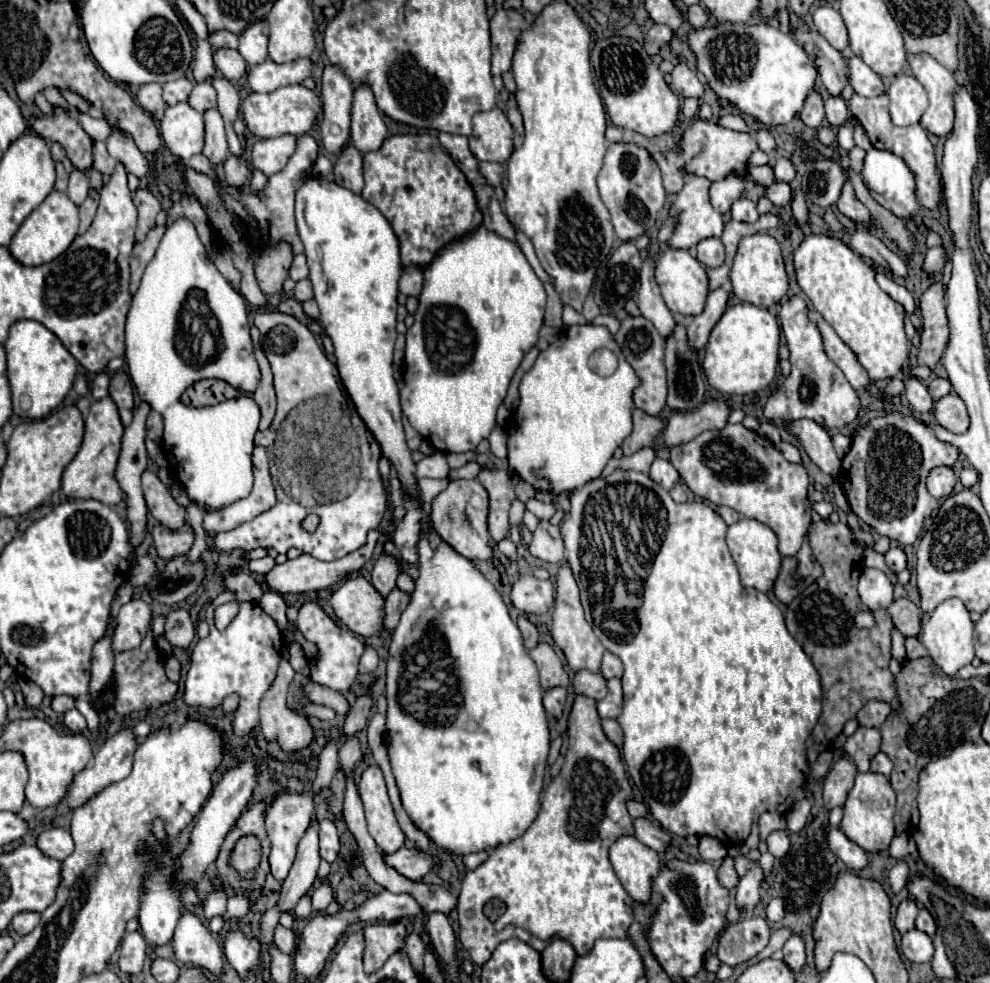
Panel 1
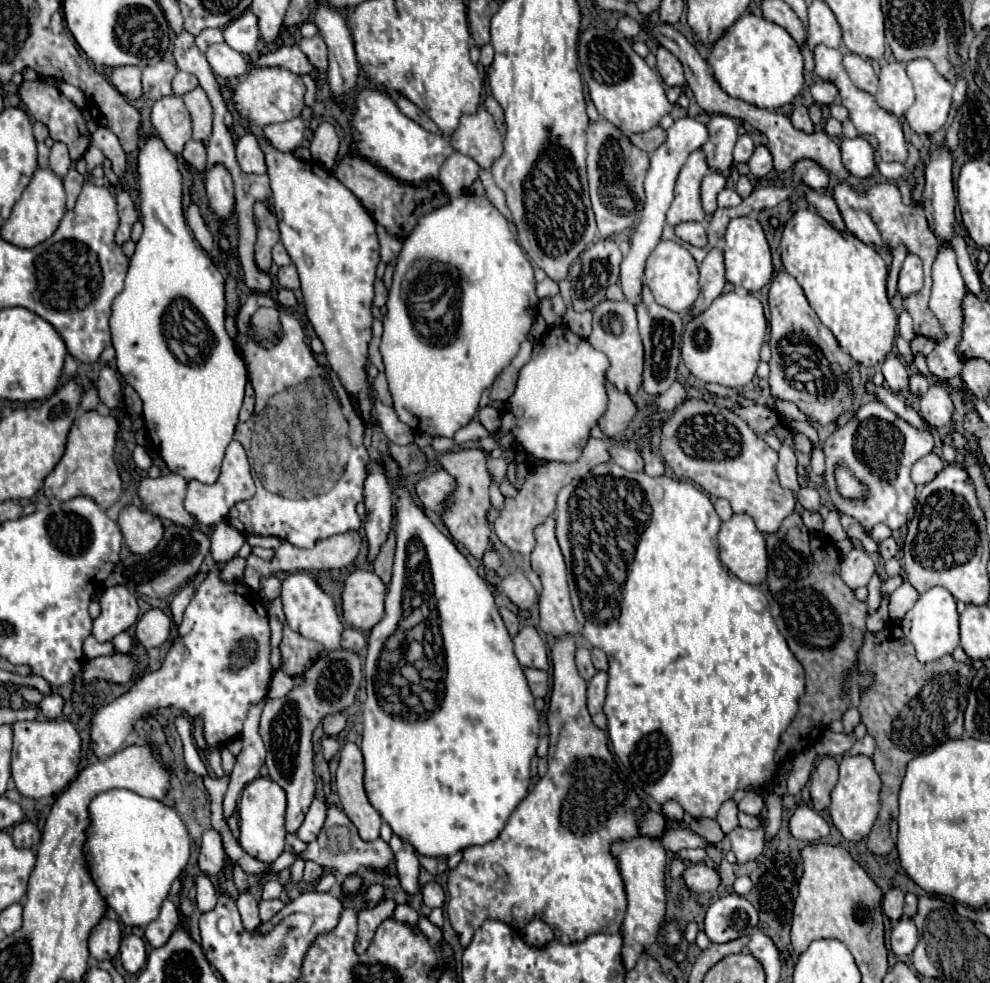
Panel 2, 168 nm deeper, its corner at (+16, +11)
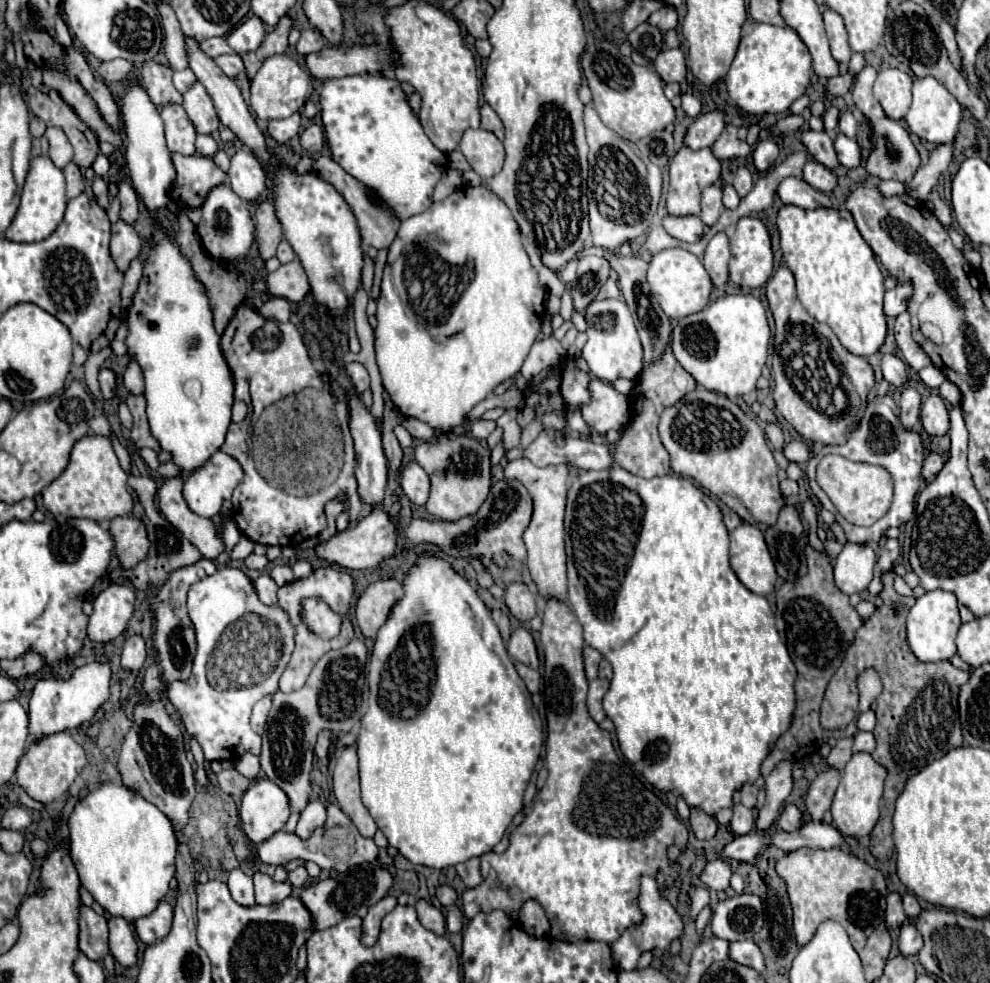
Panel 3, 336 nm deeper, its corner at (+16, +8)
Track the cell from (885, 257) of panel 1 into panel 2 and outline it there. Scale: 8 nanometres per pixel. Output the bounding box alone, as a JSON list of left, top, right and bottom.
[806,190,846,232]

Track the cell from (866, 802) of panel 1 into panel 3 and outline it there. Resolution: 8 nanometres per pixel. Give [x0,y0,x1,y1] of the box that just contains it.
[832,753,886,837]

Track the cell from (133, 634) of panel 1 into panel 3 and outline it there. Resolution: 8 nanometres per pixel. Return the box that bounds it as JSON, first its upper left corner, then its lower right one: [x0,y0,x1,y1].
[88,583,134,643]

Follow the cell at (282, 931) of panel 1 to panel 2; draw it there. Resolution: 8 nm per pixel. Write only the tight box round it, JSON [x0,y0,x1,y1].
[260,900,284,922]

